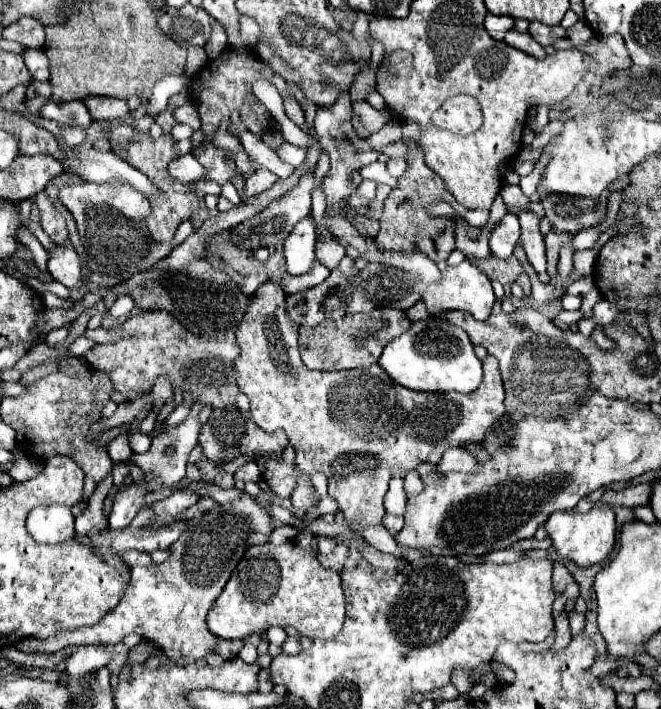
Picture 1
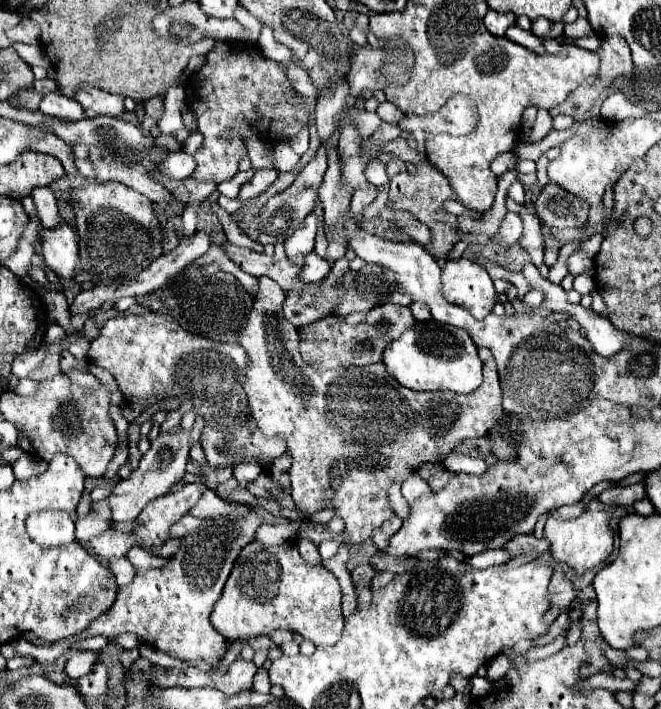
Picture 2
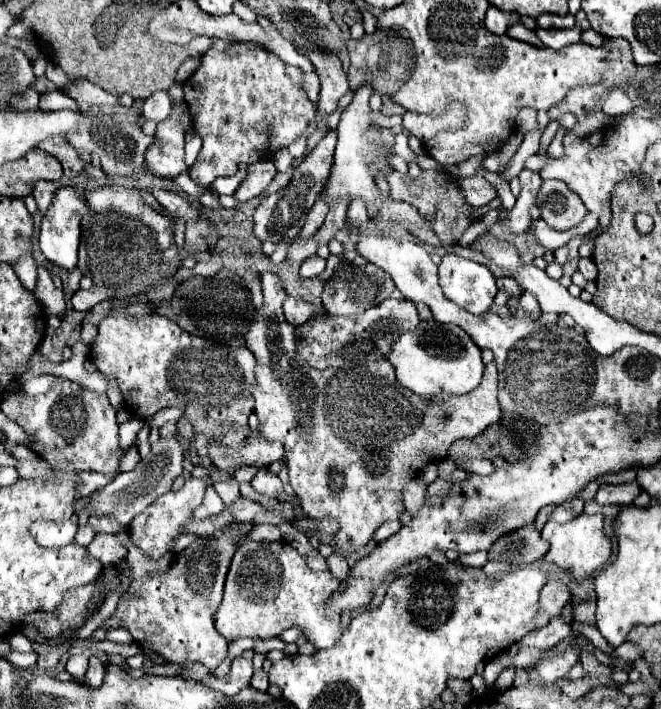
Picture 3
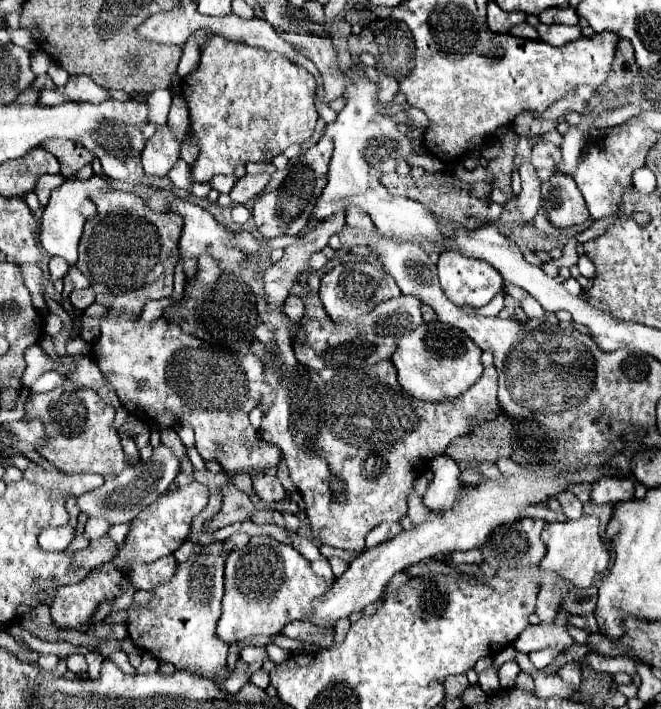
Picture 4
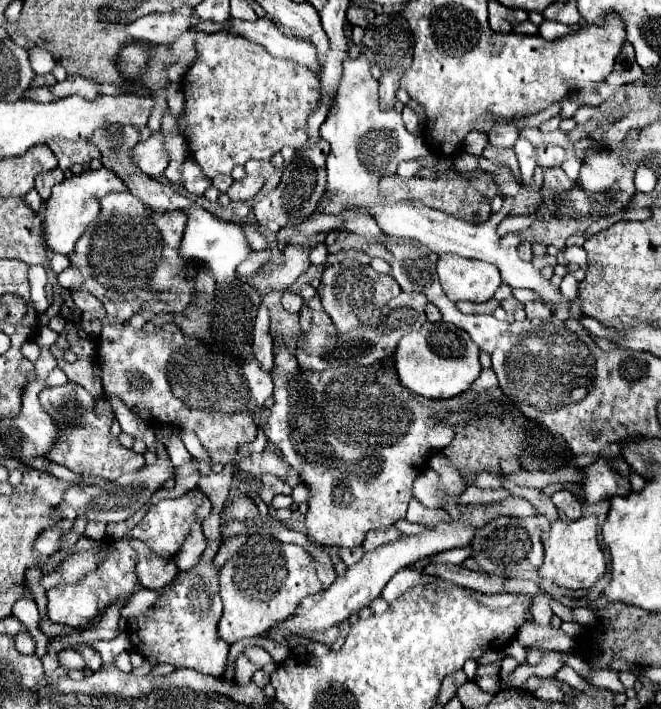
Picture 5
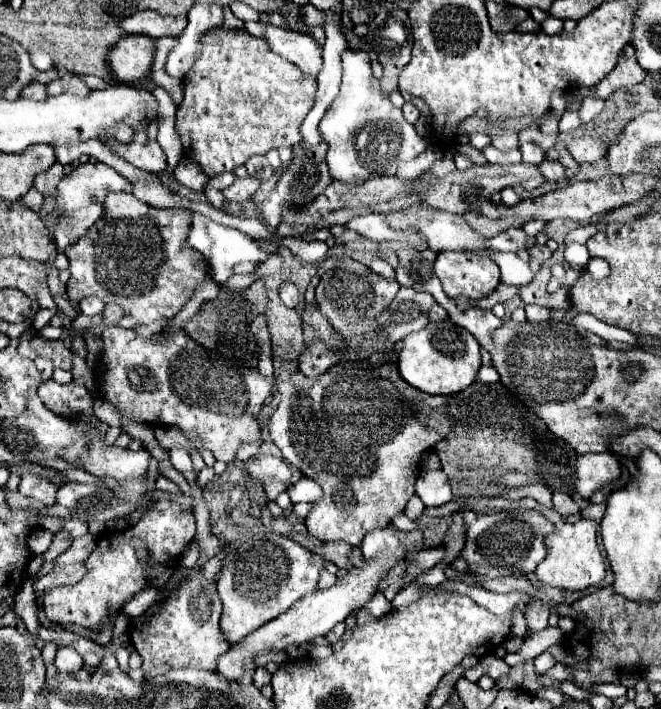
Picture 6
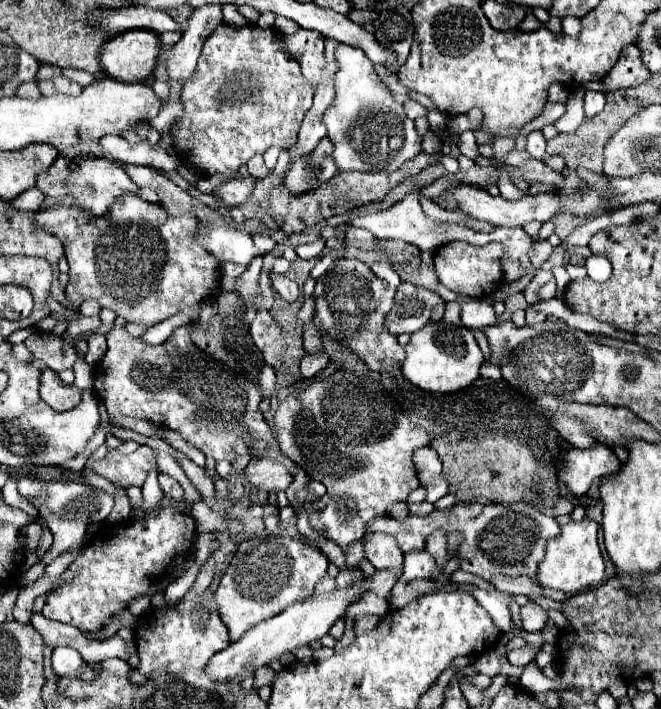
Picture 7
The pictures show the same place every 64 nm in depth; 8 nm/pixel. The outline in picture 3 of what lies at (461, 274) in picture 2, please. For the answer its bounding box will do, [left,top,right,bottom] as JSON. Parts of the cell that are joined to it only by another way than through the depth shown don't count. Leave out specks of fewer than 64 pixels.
[438,254,498,316]

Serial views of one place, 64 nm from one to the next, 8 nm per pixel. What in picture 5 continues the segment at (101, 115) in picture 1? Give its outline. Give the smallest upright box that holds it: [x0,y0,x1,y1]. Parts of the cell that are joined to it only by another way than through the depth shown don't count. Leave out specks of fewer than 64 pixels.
[50,76,100,100]

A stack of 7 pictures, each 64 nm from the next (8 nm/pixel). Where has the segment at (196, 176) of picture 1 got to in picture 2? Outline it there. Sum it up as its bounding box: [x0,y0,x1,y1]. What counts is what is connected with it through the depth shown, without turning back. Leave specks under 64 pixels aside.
[158,150,196,180]

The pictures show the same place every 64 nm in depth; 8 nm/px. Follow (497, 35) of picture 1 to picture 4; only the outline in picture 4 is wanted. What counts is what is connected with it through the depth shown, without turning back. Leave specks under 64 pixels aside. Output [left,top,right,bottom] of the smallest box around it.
[488,2,522,34]

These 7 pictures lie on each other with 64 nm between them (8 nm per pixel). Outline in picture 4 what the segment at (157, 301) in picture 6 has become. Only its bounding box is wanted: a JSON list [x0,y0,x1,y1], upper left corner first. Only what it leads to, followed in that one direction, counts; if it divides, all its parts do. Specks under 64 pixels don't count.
[76,190,184,294]

